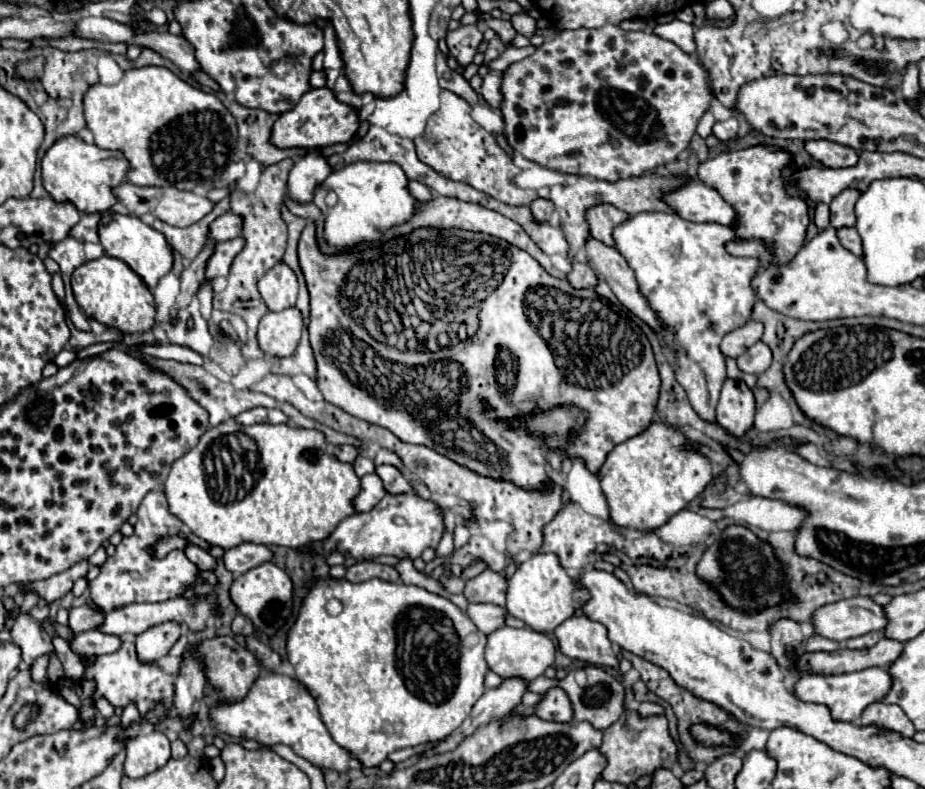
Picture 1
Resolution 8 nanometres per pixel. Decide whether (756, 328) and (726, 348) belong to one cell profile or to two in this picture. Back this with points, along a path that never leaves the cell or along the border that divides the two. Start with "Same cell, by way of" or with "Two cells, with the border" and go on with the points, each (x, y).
Same cell, by way of (740, 336)

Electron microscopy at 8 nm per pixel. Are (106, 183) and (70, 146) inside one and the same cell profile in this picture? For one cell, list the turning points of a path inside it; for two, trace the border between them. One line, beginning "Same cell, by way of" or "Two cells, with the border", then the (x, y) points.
Same cell, by way of (92, 173)

